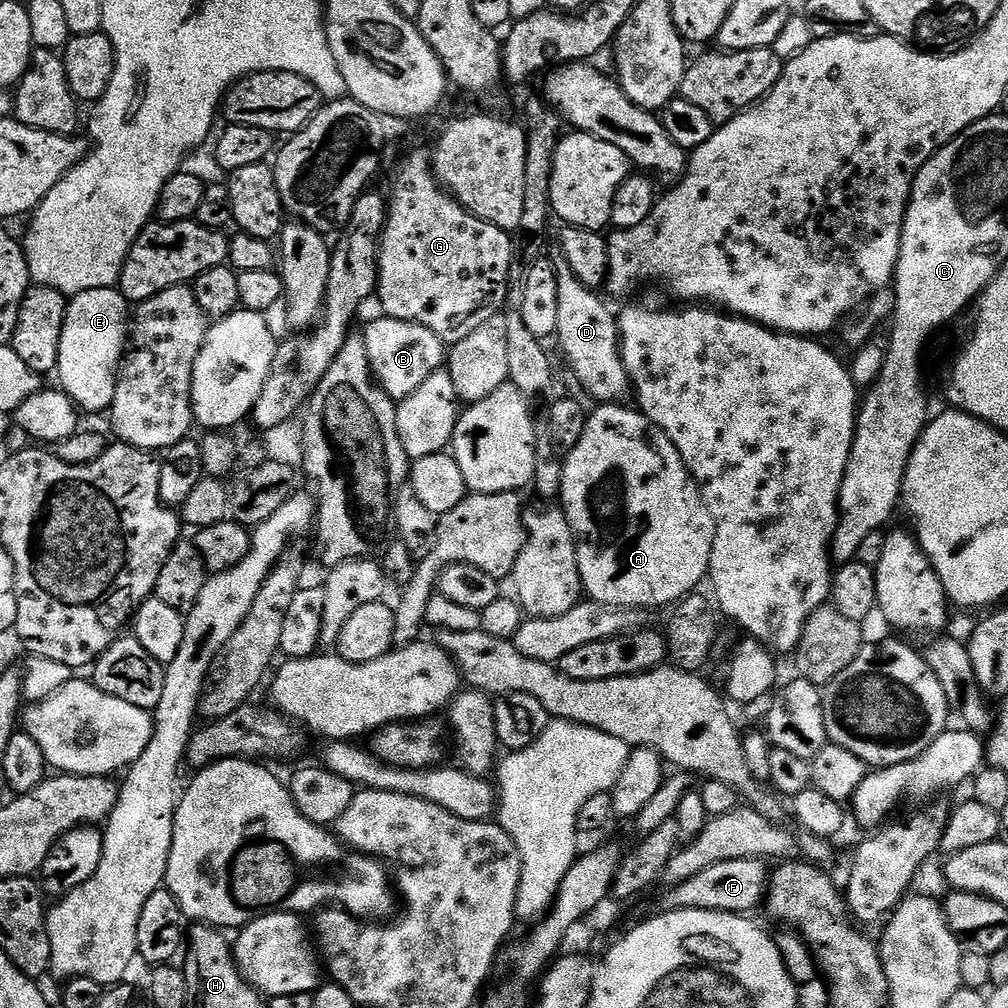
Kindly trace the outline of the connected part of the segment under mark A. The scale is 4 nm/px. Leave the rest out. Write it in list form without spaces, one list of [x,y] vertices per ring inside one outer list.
[[[623,403],[600,404],[597,412],[589,415],[586,426],[582,430],[582,438],[573,448],[567,449],[563,457],[563,470],[559,503],[562,511],[568,520],[568,525],[572,528],[572,533],[576,539],[576,553],[578,554],[578,574],[583,591],[589,601],[603,604],[606,608],[619,608],[621,610],[641,610],[640,608],[660,608],[663,604],[667,606],[675,605],[684,599],[685,596],[695,593],[700,583],[705,583],[710,566],[710,554],[714,550],[714,538],[716,537],[716,523],[706,506],[706,502],[700,493],[700,485],[696,483],[694,477],[688,473],[688,468],[684,465],[683,458],[678,454],[674,442],[662,429],[652,420],[649,420],[643,412],[635,407],[624,408]]]

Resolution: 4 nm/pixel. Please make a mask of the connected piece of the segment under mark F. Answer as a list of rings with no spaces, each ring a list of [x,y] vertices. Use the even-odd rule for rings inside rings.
[[[734,858],[734,862],[718,862],[718,866],[706,866],[706,870],[694,874],[687,882],[678,882],[673,888],[665,887],[660,896],[660,912],[694,910],[714,910],[715,912],[734,912],[752,914],[756,907],[763,905],[768,891],[770,868],[763,860]]]

